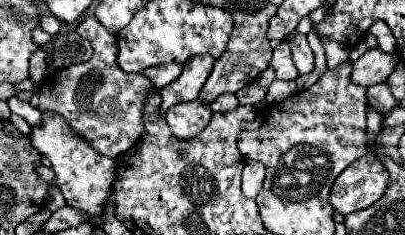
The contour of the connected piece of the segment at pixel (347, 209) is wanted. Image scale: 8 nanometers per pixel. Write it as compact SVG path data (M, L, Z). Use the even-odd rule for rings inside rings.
M374 152L352 162L330 188L330 206L334 212L348 216L356 210L372 206L386 190L388 170Z

